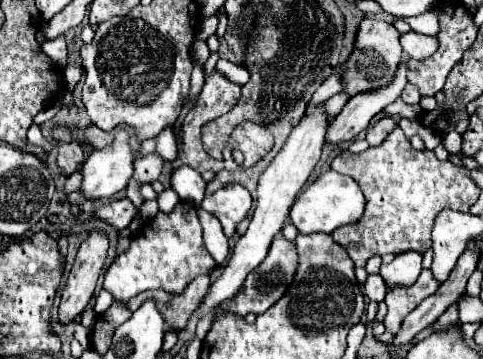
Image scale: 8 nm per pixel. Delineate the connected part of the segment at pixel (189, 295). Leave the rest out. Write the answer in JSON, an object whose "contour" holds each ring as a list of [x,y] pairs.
{"contour":[[[200,275],[180,295],[168,295],[166,291],[146,291],[146,293],[132,297],[132,301],[128,301],[128,307],[132,311],[136,311],[144,301],[154,299],[158,313],[164,317],[166,325],[174,331],[182,331],[182,329],[186,329],[190,315],[202,303],[202,299],[208,291],[208,285],[210,285],[210,275]]]}

